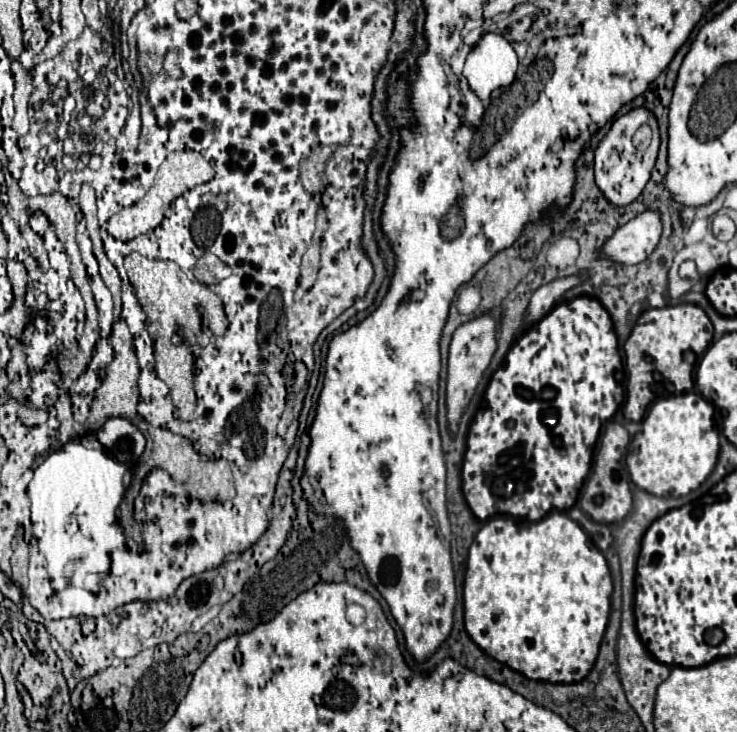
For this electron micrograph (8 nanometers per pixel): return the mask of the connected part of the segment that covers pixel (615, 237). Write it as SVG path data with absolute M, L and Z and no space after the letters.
M648 209L618 227L600 247L600 255L620 265L638 265L656 249L660 233L660 215Z

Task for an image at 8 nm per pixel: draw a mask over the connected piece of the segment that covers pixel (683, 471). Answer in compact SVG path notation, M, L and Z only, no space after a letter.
M692 391L650 405L642 419L642 431L630 443L626 465L640 489L658 497L682 497L706 481L718 461L718 453L720 437L714 429L714 405Z

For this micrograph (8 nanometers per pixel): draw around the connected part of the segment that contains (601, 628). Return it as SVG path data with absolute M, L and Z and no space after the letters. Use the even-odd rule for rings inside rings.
M552 513L546 519L542 519L540 523L534 525L516 525L514 519L508 519L507 516L497 516L488 521L476 535L470 553L468 553L468 565L466 565L466 579L464 579L464 625L468 635L472 637L472 641L484 649L490 657L498 659L500 663L506 663L508 667L512 667L514 671L526 675L528 679L538 679L538 681L548 681L548 683L578 683L580 679L584 679L598 655L600 649L600 641L604 637L606 625L608 625L608 617L610 617L610 595L612 595L612 575L610 575L610 567L608 561L604 559L604 555L600 553L600 549L594 547L592 539L588 537L588 533L576 523L572 521L568 515L564 513ZM540 533L540 541L534 541L534 537Z

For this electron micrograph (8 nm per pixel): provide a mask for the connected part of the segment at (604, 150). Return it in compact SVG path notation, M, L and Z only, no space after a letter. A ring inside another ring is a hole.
M634 109L622 117L618 117L608 135L604 137L602 145L595 151L594 156L594 175L598 187L604 191L604 197L612 203L612 205L630 205L646 187L648 179L650 179L650 171L656 163L656 155L658 155L658 147L660 147L660 133L658 133L658 123L654 119L654 115L646 109ZM648 125L652 129L652 141L650 145L640 151L632 145L632 135L642 127Z

